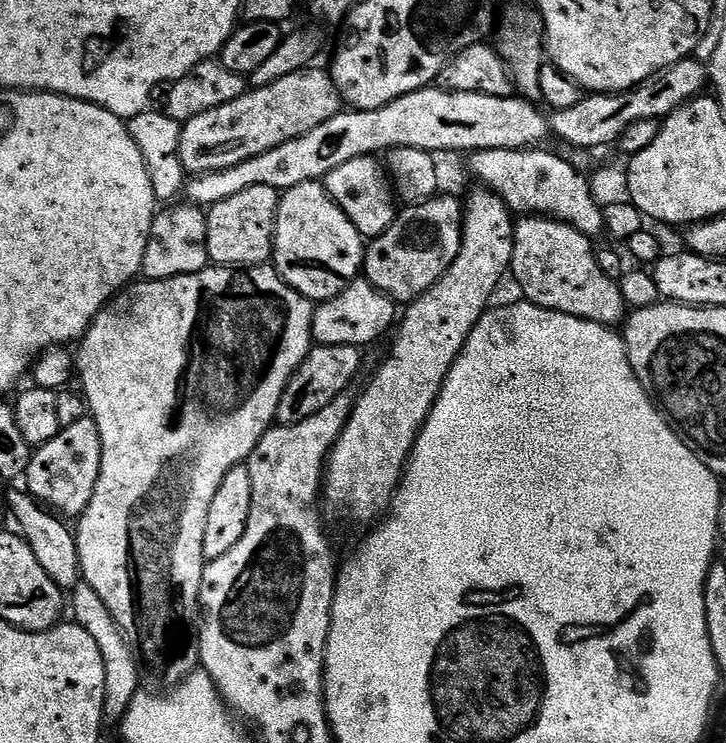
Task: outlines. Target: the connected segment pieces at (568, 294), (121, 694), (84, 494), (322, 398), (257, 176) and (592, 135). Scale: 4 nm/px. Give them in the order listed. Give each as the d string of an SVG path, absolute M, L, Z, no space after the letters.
M528 214L515 221L512 237L514 246L510 276L511 279L516 279L516 284L524 295L521 297L527 303L537 304L546 310L570 314L586 322L598 322L609 326L623 325L630 312L628 303L622 298L619 283L602 274L602 266L598 266L596 257L597 249L592 248L593 241L586 234L582 234L574 226L564 224L558 219Z
M80 582L70 592L70 612L71 619L90 638L94 638L94 643L98 645L98 650L102 650L102 662L106 666L106 694L104 695L104 723L105 725L119 725L124 719L126 710L136 693L141 691L142 673L139 664L136 662L136 655L132 653L128 639L124 636L124 631L116 625L106 602L98 598L98 593L94 591L94 586Z
M79 420L74 422L74 426L61 428L53 440L39 445L33 451L26 477L26 491L53 513L64 518L78 518L86 506L90 506L90 498L94 498L94 486L98 486L101 462L102 442L95 420Z
M354 346L313 347L308 357L300 364L299 370L292 375L292 381L286 386L282 398L278 402L276 420L281 425L297 424L330 406L334 398L345 395L349 391L352 379L360 372L361 349Z
M440 86L420 88L416 92L406 94L394 102L374 110L342 110L334 118L322 122L310 134L302 134L302 138L294 138L290 142L282 142L282 146L274 146L274 150L266 150L266 154L258 154L246 162L238 162L238 166L230 166L226 170L214 170L193 175L186 184L186 196L191 203L207 210L218 202L226 202L226 198L234 198L241 190L250 190L250 186L270 186L277 190L287 190L302 182L323 181L342 162L350 162L359 156L376 156L387 153L391 148L414 147L431 154L438 152L464 152L471 154L482 148L518 148L526 149L539 145L540 140L548 136L548 120L536 109L533 101L525 100L513 94L494 98L477 92L450 92Z
M693 58L680 60L627 92L588 94L581 98L578 106L570 106L570 110L553 111L552 132L557 136L557 141L572 144L576 148L597 150L596 148L604 148L607 144L615 145L626 126L634 126L634 122L660 120L669 116L674 110L701 95L709 80L709 69L703 63Z

